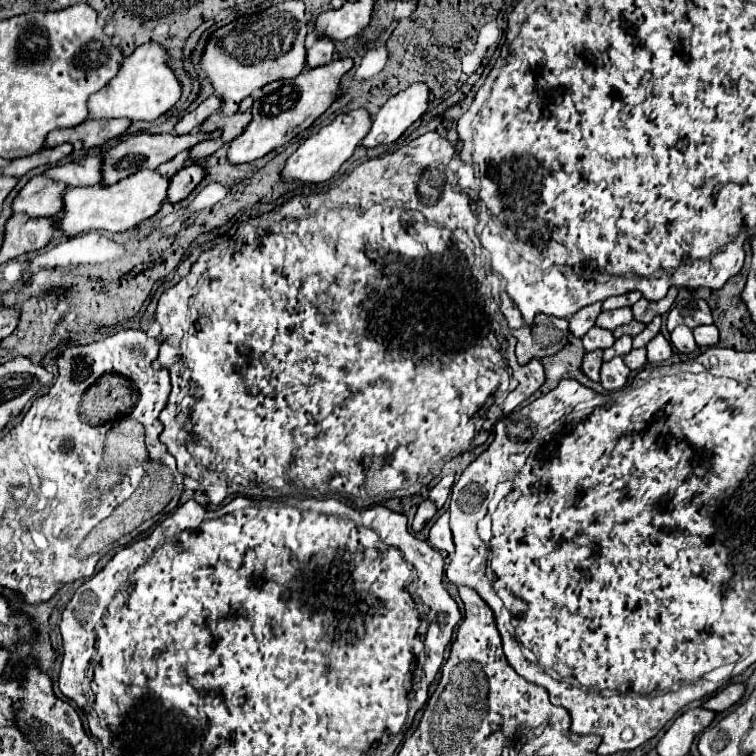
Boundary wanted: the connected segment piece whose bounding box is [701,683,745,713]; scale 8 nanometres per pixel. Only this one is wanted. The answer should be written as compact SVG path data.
M731 683L731 685L727 685L723 691L719 691L717 695L713 695L711 699L707 699L701 707L703 707L703 709L709 709L709 711L713 711L713 713L723 713L723 709L727 711L731 705L735 705L735 703L741 699L743 691L745 691L745 685L741 685L741 683Z

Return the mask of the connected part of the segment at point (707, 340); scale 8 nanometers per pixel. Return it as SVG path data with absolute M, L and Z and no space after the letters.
M701 325L693 329L693 337L699 347L713 347L719 341L719 331L715 325Z

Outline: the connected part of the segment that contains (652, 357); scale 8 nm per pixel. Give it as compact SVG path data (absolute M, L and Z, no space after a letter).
M661 333L655 339L651 339L647 345L647 361L649 363L663 363L671 357L671 353L673 353L671 345Z

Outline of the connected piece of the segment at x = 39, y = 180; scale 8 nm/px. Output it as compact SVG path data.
M35 175L15 197L13 211L33 217L53 217L63 209L63 193L67 183L53 181L45 175Z

